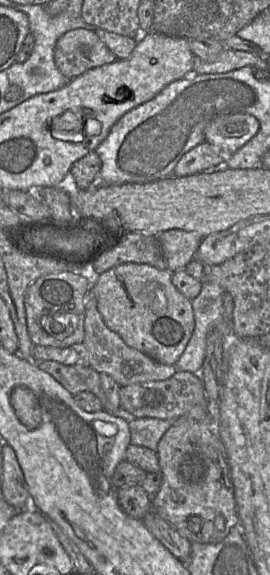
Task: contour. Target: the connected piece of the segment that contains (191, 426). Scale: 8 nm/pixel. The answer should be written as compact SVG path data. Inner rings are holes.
M208 413L203 419L181 416L172 421L158 443L156 454L159 459L162 482L159 491L152 496L152 509L164 520L170 522L183 537L191 543L218 543L234 526L239 525L234 486L226 454L219 434L213 434L209 429ZM192 516L201 518L201 527L197 532L188 528L188 521Z

